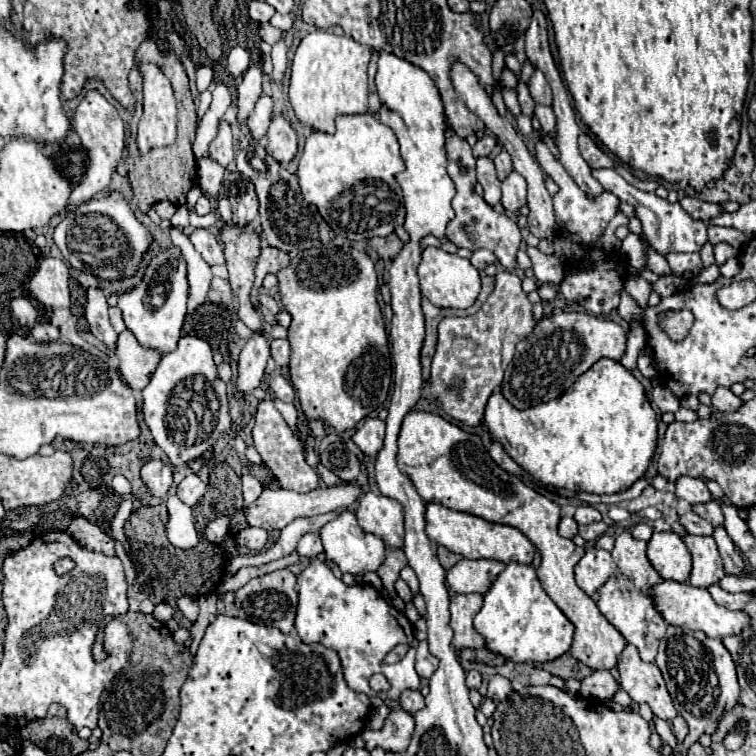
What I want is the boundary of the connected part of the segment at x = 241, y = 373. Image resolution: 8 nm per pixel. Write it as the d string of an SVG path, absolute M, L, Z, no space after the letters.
M263 329L253 331L239 355L235 377L235 389L239 395L245 397L263 381L267 359L269 359L269 341L265 339L265 331Z

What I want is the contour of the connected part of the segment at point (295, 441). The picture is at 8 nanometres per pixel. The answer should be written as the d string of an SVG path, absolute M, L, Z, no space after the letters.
M263 399L259 403L251 435L253 435L253 443L255 443L257 451L261 453L263 463L267 463L267 467L273 469L273 473L279 479L283 489L293 489L293 491L299 491L299 493L307 493L307 491L317 489L317 485L319 485L317 471L311 465L307 465L299 437L291 431L291 427L281 417L281 413L275 409L271 399Z

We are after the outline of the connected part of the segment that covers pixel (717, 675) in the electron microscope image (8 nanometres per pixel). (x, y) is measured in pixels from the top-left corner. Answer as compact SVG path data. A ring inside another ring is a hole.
M673 625L667 627L667 633L659 643L655 663L663 673L677 713L681 713L689 725L689 733L683 739L683 749L689 749L703 733L713 735L723 713L739 701L735 663L721 639L709 639L703 635L703 631L691 631Z

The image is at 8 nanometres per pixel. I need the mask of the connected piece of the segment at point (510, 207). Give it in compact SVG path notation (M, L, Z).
M513 171L503 183L501 183L501 205L505 207L505 211L519 211L525 205L525 197L527 197L527 181Z

